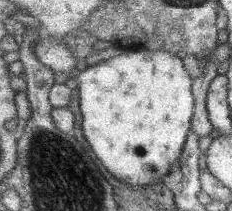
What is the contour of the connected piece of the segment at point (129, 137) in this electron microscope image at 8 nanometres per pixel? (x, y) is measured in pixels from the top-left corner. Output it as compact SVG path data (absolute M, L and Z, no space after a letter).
M138 49L135 51L128 51L121 53L115 57L107 60L101 60L97 64L91 67L87 67L83 72L77 72L75 74L75 80L78 83L79 91L79 105L82 113L82 133L86 138L86 141L97 155L98 159L123 183L129 185L153 185L157 181L161 181L163 177L167 177L171 173L171 169L175 167L175 163L180 161L181 156L184 154L184 145L188 141L189 132L192 130L192 121L194 111L196 110L196 99L193 93L194 79L189 75L189 72L184 66L182 55L176 52L169 52L167 50L153 50L153 49Z

